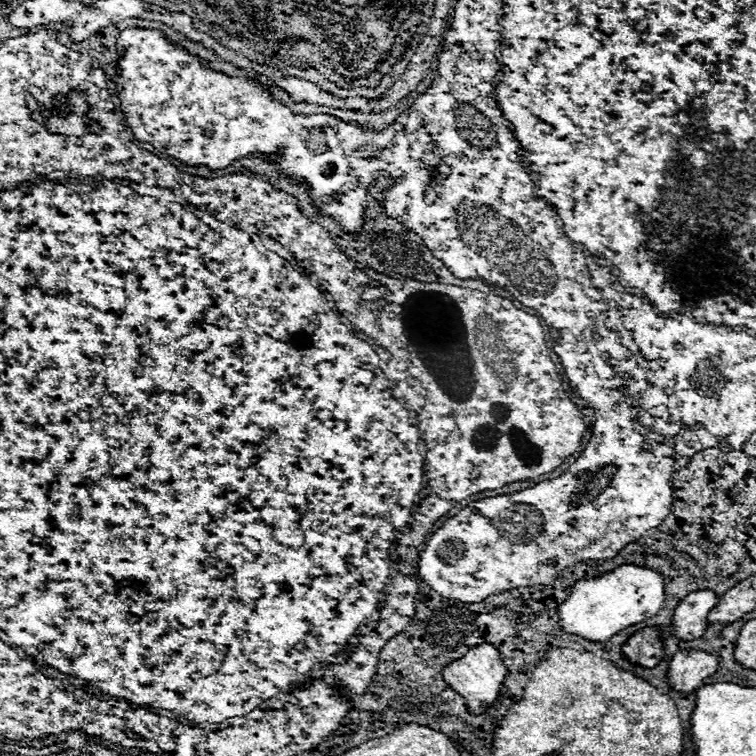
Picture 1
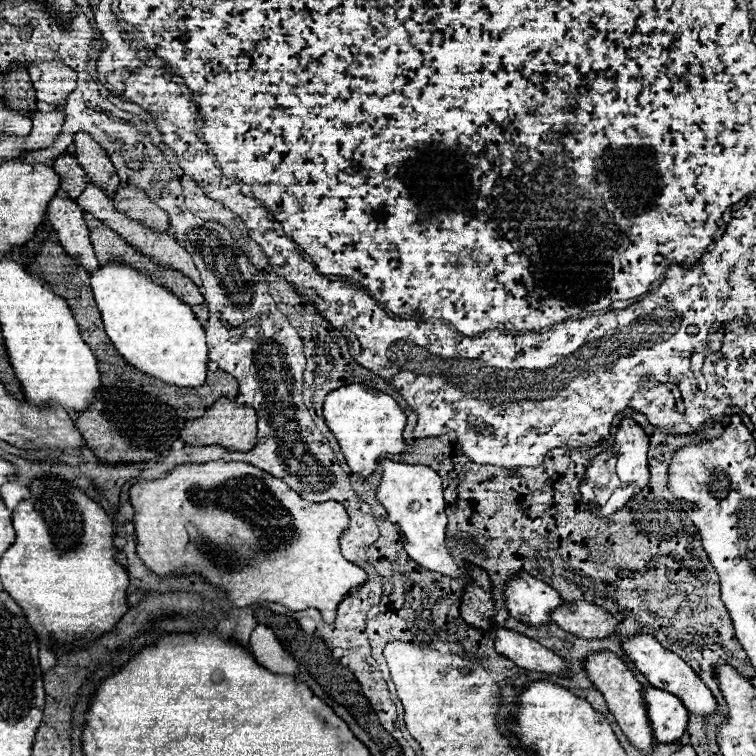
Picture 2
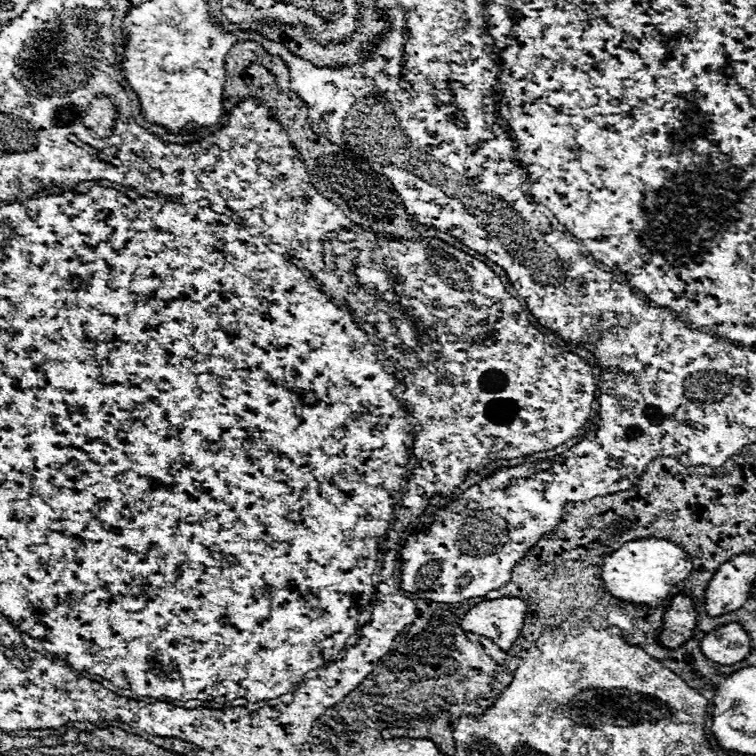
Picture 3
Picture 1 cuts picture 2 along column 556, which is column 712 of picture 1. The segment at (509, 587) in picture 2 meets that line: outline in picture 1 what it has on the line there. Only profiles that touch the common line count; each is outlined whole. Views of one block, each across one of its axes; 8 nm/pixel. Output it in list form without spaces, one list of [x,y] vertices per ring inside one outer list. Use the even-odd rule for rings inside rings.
[[[698,590],[690,592],[686,598],[680,600],[672,614],[670,632],[680,640],[696,640],[708,628],[706,616],[712,606],[718,602],[718,596],[712,590]]]

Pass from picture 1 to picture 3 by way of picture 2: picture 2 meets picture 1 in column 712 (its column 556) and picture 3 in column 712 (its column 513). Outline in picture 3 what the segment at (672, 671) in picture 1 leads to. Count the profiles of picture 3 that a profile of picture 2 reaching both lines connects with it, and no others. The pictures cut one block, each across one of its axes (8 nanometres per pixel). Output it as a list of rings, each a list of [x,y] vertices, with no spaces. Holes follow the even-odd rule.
[[[728,622],[700,640],[704,656],[718,664],[736,664],[750,654],[750,636],[738,622]]]

